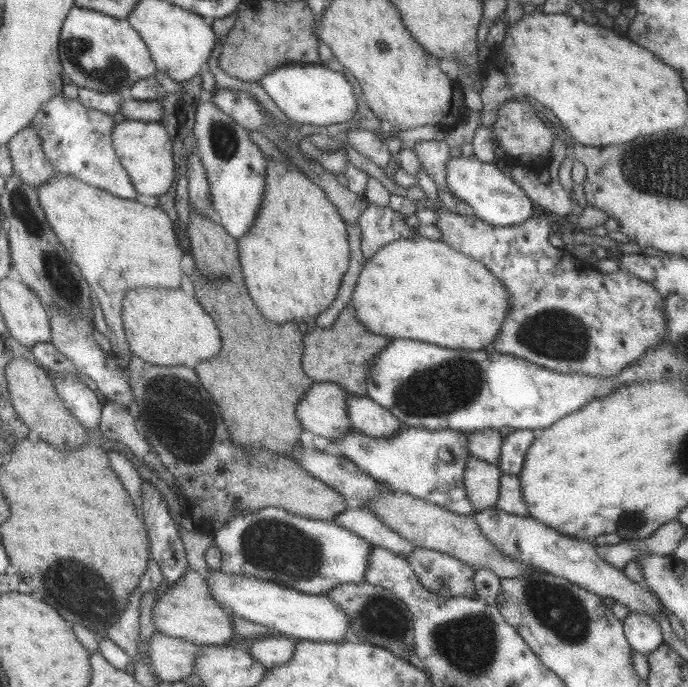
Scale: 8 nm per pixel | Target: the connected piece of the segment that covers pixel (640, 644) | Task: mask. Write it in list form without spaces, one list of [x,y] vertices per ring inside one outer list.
[[[627,613],[622,629],[631,649],[641,655],[649,655],[663,642],[655,616]]]

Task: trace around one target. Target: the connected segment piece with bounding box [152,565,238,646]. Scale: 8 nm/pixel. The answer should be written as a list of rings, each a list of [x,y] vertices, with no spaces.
[[[191,565],[177,583],[169,585],[166,593],[152,609],[155,630],[199,645],[227,645],[238,634],[233,629],[231,615],[214,599],[206,576]]]

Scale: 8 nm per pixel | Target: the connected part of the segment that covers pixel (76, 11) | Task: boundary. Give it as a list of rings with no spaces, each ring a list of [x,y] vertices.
[[[75,5],[62,28],[60,57],[64,74],[78,87],[103,93],[127,92],[138,80],[158,70],[148,44],[129,19],[120,19]]]

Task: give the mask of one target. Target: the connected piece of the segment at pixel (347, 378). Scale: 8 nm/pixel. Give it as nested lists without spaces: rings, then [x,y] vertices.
[[[353,304],[343,311],[337,317],[335,324],[327,330],[316,326],[312,329],[304,330],[304,340],[306,341],[306,349],[302,356],[303,370],[307,376],[310,376],[316,382],[333,382],[339,386],[346,388],[349,392],[355,395],[368,395],[367,383],[370,377],[370,368],[374,363],[375,354],[385,348],[386,344],[390,343],[391,338],[381,336],[371,332],[358,318],[357,311]]]

